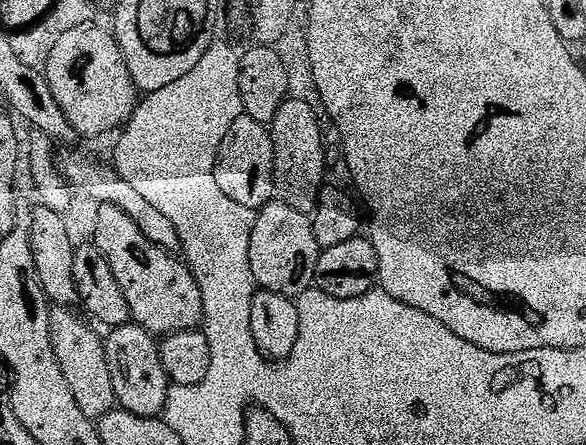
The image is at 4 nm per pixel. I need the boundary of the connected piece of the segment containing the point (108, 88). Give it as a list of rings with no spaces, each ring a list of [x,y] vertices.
[[[90,23],[73,27],[57,40],[45,69],[49,90],[57,98],[57,106],[65,110],[65,118],[74,126],[76,133],[83,136],[103,136],[106,132],[122,129],[131,119],[137,107],[137,89],[129,74],[129,66],[121,54],[114,35],[102,28],[102,23]]]

